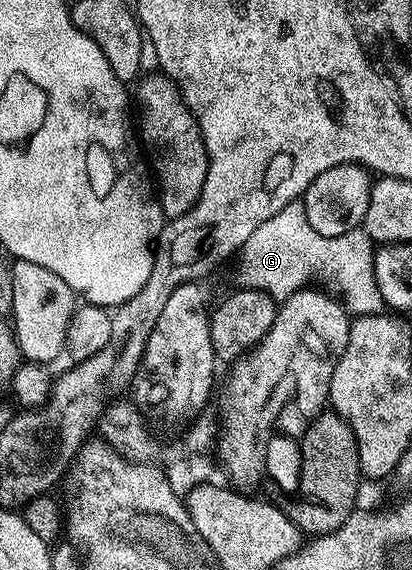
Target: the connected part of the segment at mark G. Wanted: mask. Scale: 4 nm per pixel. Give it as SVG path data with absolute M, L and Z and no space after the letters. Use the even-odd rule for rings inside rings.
M303 202L288 203L286 209L274 213L270 221L258 225L244 242L244 280L250 287L257 287L277 301L291 297L296 291L309 286L315 275L329 279L342 296L353 316L375 315L385 310L386 304L376 284L374 273L374 244L359 230L347 235L326 237L310 225Z

